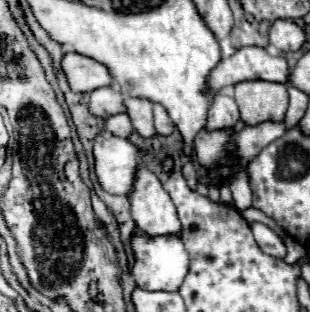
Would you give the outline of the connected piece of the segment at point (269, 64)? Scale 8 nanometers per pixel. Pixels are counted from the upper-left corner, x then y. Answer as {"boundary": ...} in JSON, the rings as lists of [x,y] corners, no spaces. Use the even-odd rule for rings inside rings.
{"boundary":[[[242,47],[232,57],[218,63],[216,71],[208,77],[208,85],[220,91],[226,85],[236,85],[244,79],[264,79],[286,83],[288,61],[282,55],[268,55],[264,47]]]}

